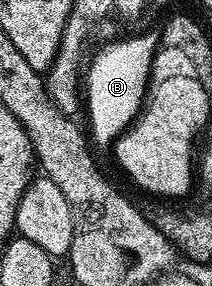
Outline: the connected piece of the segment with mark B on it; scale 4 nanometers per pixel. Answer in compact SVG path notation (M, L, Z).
M155 29L132 36L117 38L101 46L87 66L84 103L90 119L90 137L95 146L97 144L109 148L143 108L148 80L151 77L152 61L161 44L161 32Z

